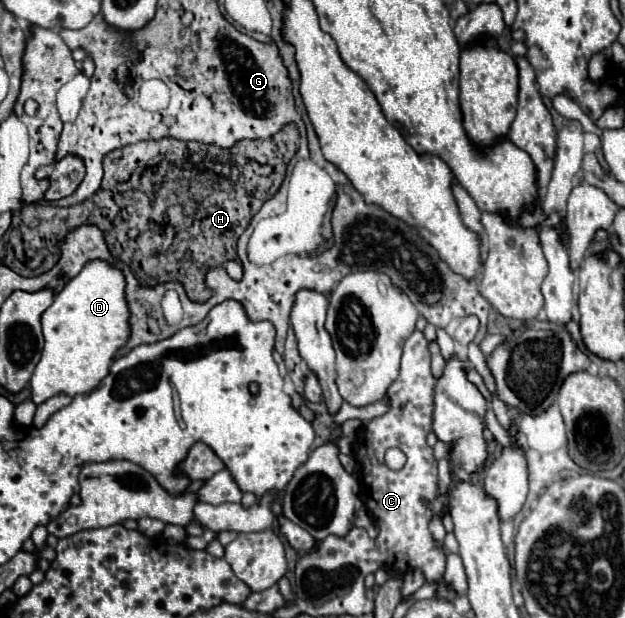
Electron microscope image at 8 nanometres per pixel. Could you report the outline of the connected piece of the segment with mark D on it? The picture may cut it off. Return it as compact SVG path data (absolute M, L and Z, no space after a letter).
M90 261L70 283L54 297L54 303L42 315L42 333L44 333L44 349L42 359L38 361L34 375L30 379L30 397L36 405L50 399L56 393L88 393L108 375L110 363L116 351L128 341L130 325L128 325L128 305L124 299L124 275L122 271L110 267L106 261Z

